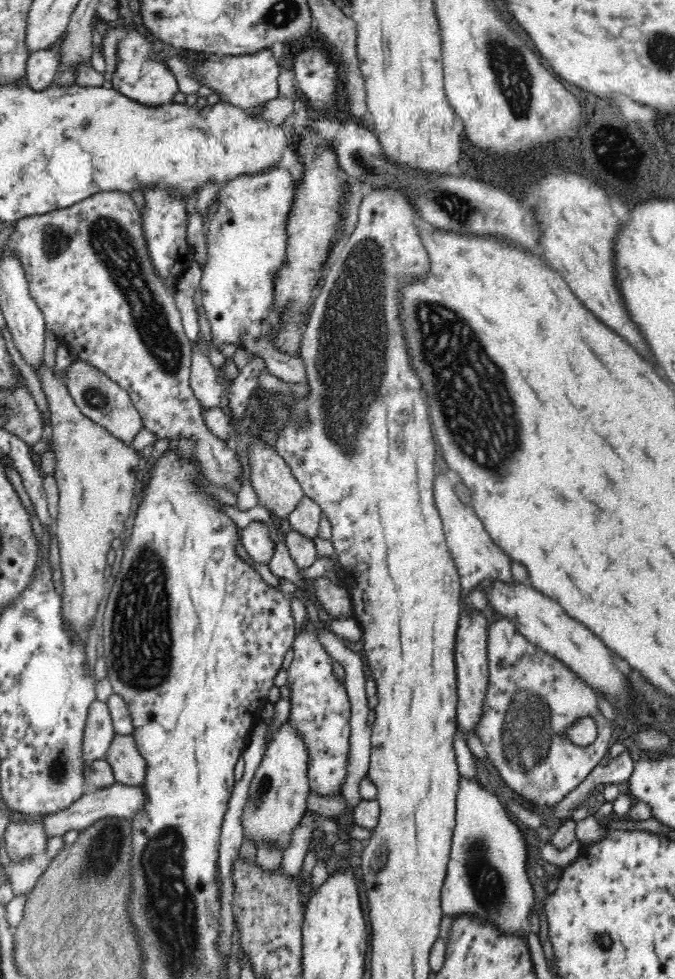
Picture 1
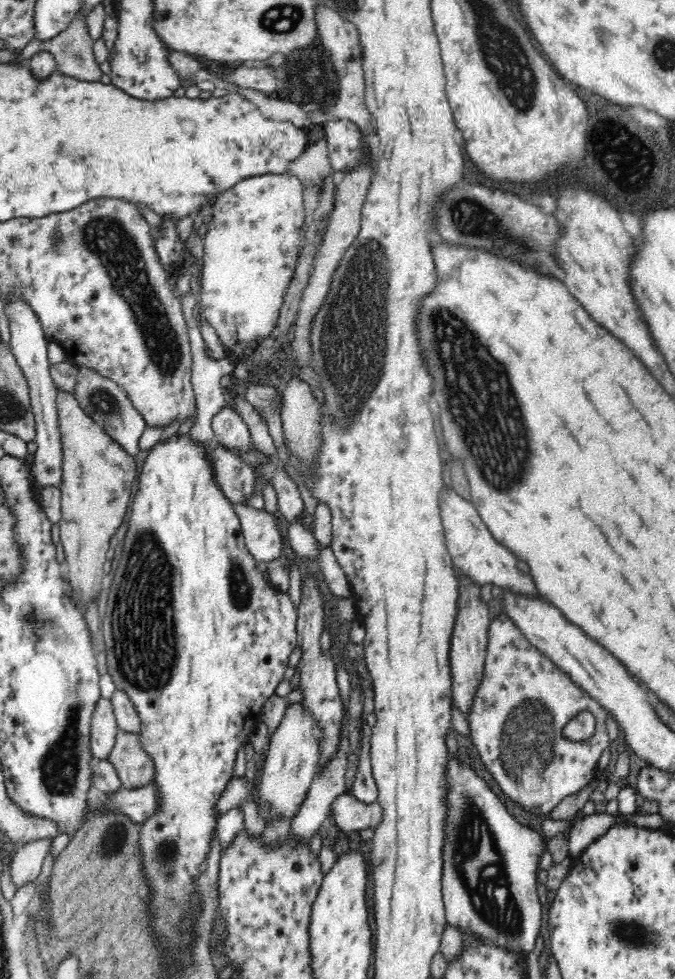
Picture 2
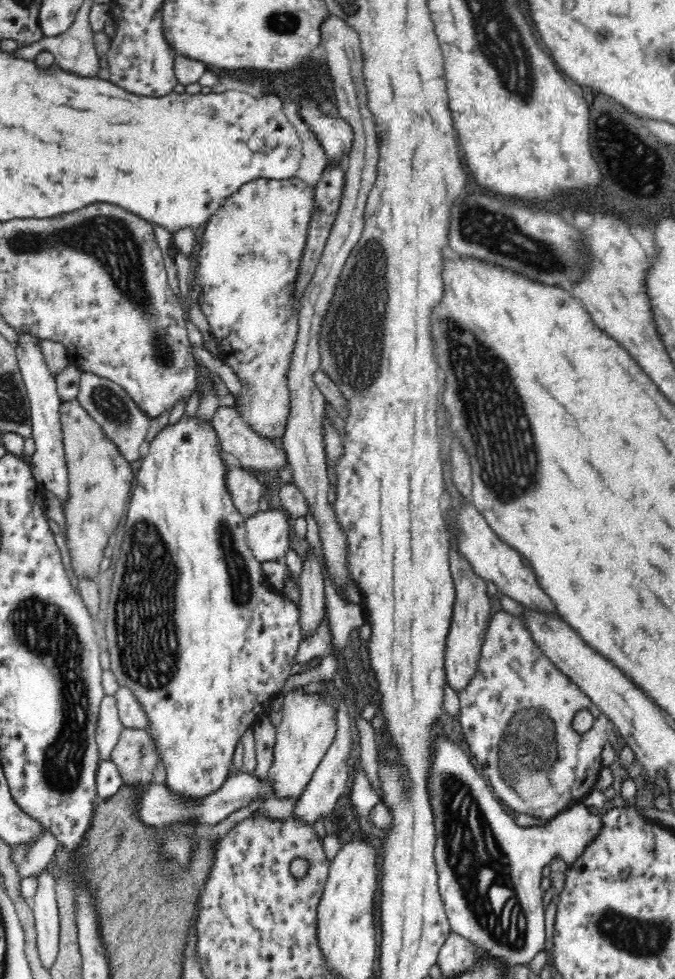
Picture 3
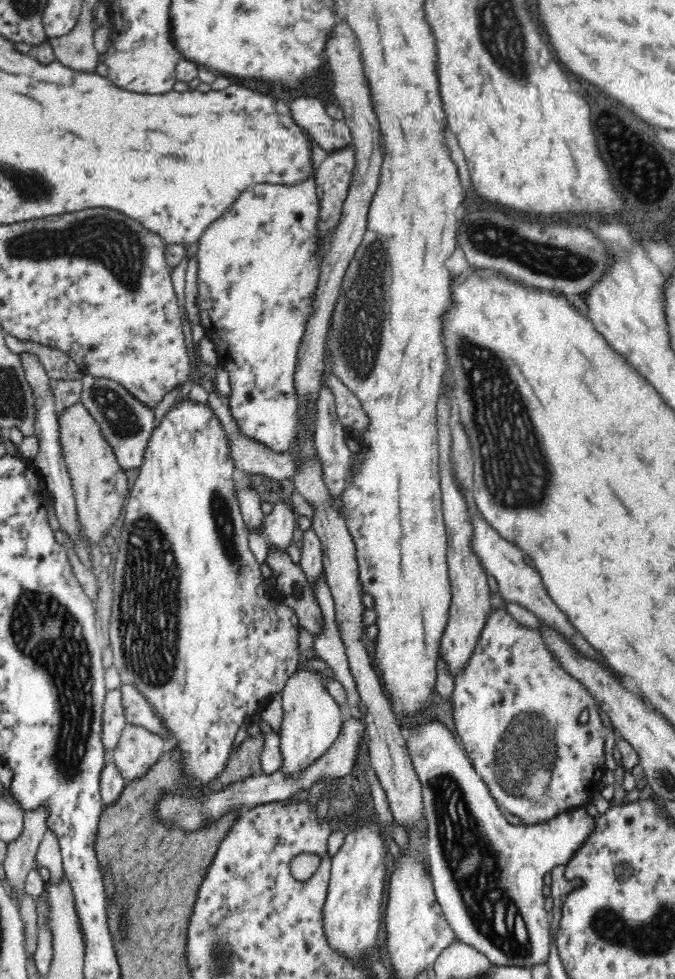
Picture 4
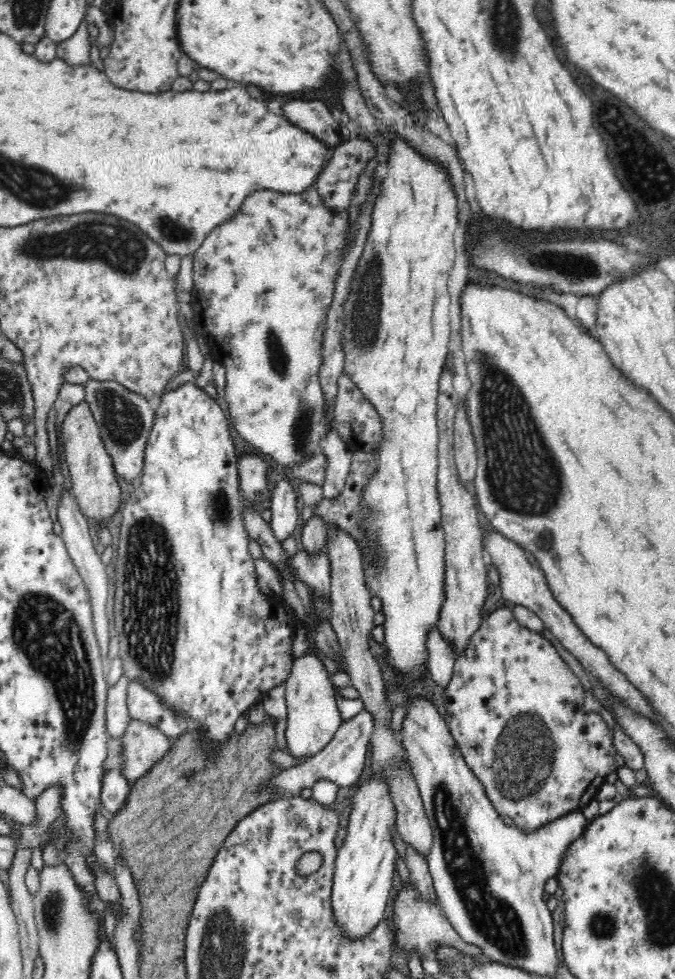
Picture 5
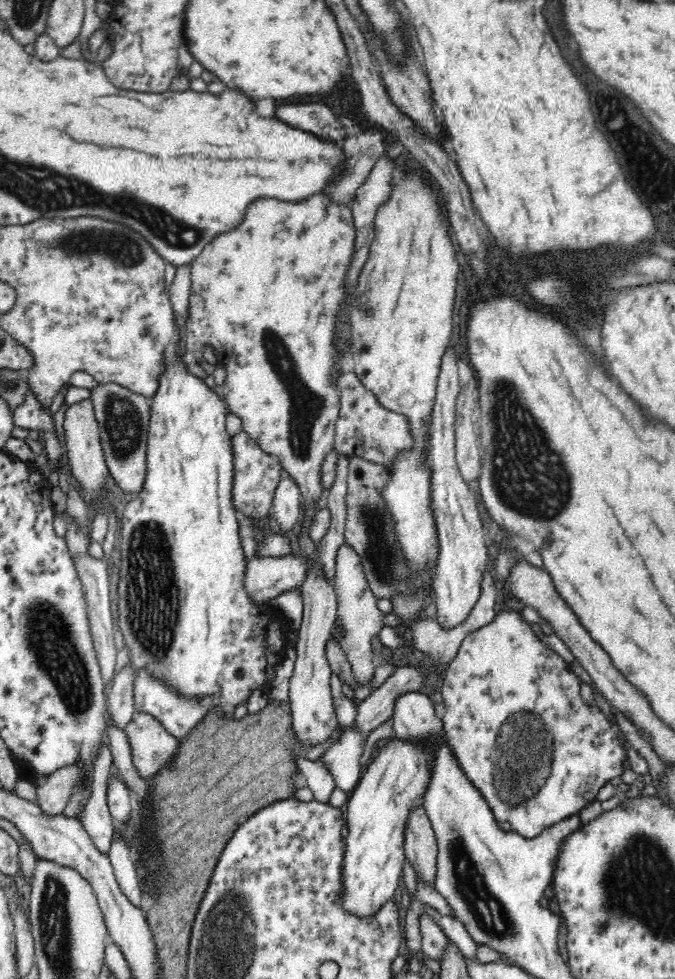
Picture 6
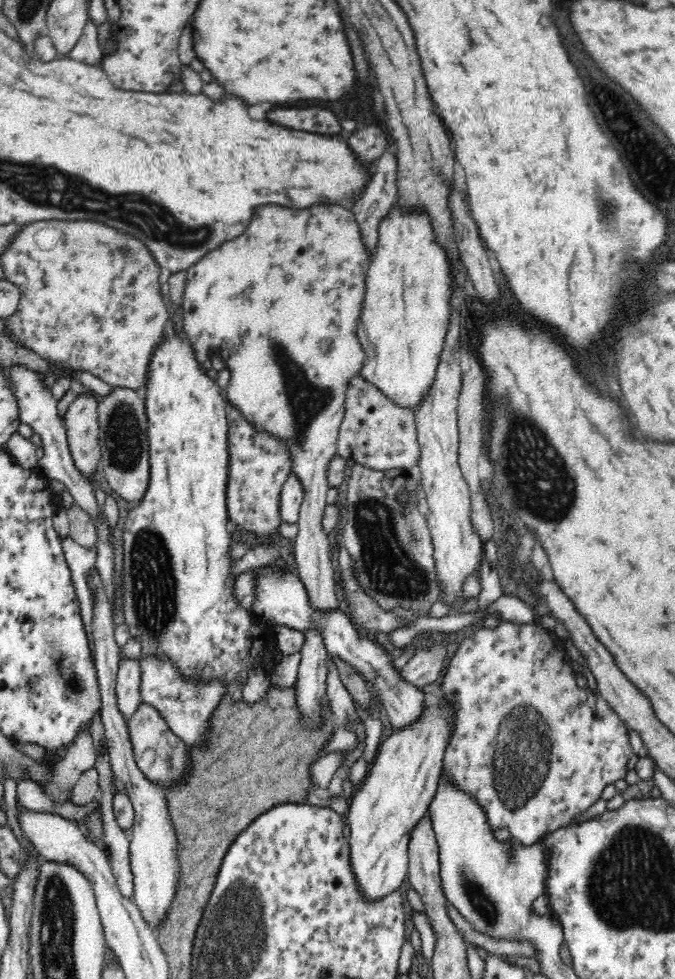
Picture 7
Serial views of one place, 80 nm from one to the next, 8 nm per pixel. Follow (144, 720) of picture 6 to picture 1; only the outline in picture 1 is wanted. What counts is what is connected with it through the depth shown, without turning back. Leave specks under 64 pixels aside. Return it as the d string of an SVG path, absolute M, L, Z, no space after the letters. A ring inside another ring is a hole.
M115 735L105 759L112 768L115 783L142 786L146 778L146 761L138 751L132 735Z

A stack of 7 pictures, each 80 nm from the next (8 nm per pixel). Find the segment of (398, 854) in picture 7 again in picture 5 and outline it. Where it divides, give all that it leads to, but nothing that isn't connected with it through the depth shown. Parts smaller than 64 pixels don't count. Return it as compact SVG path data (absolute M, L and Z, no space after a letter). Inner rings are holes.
M374 776L372 780L358 784L352 800L348 831L342 846L336 852L330 896L334 923L344 939L363 939L384 918L396 872L397 851L390 835L390 826L395 824L396 818L397 810L390 799L386 784L376 780Z

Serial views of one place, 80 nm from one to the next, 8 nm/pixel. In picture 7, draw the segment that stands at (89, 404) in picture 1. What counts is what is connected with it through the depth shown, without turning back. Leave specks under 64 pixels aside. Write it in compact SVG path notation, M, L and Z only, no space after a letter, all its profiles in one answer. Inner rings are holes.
M114 387L105 396L98 396L99 443L101 466L114 492L130 503L142 500L150 478L149 446L145 399L130 388Z

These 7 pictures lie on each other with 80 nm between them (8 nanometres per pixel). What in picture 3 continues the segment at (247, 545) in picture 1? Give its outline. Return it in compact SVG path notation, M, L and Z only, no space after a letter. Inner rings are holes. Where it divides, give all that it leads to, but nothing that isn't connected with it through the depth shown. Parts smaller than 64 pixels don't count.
M278 509L258 510L244 516L248 546L261 563L285 556L290 546L289 521L288 514Z

